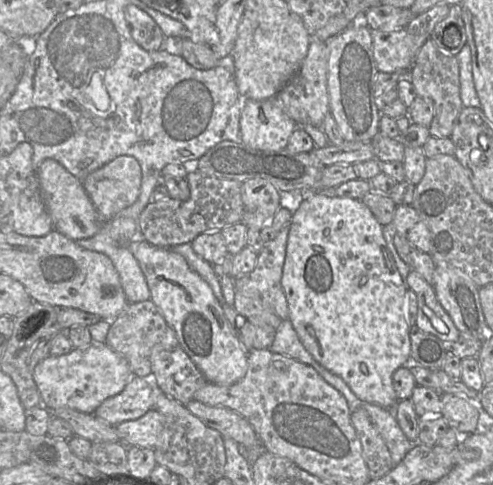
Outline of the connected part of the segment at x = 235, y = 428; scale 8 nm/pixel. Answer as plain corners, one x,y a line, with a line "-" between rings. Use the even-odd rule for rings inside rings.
195,399
186,408
205,425
218,431
223,437
236,441
242,448
261,446
261,440
251,424
239,413
225,407
209,406

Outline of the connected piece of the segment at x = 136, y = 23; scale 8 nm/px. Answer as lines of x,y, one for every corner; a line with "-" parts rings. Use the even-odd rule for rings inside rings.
129,5
125,18
130,27
133,39
147,51
162,49
165,36
153,18
136,5

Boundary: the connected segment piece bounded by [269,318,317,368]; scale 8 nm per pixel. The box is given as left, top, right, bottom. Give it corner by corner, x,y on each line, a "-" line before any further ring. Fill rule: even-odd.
288,318
281,322
270,351
298,360
313,368
317,362
304,348

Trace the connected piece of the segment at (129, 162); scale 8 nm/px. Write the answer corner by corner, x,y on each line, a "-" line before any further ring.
119,156
101,168
88,174
83,187
93,203
102,223
111,221
118,213
133,205
141,192
142,170
139,162
132,156

